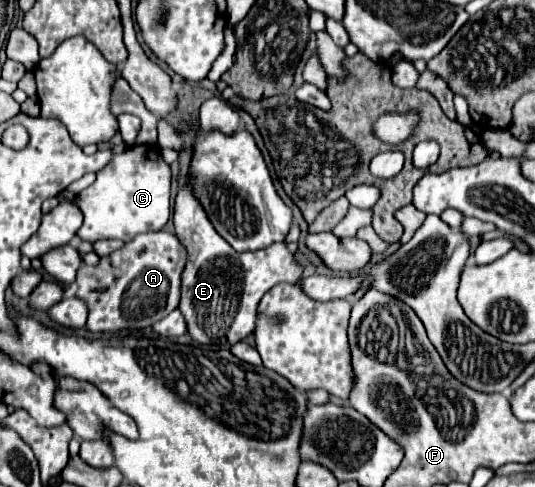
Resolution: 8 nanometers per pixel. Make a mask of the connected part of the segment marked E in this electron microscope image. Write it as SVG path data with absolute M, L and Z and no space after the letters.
M190 176L188 180L180 186L176 194L176 204L174 204L174 228L176 236L182 238L182 244L188 250L188 262L182 272L182 300L180 300L180 312L186 318L188 324L188 334L200 342L200 344L222 344L222 346L232 346L238 340L244 340L246 336L254 334L256 330L256 320L258 320L258 304L262 296L276 284L280 282L296 282L302 276L302 266L294 258L294 254L286 248L284 242L262 248L258 252L244 252L238 254L236 250L226 244L226 240L210 226L210 220L206 218L206 212L202 210L202 204L198 198L194 198L194 190L190 186Z

